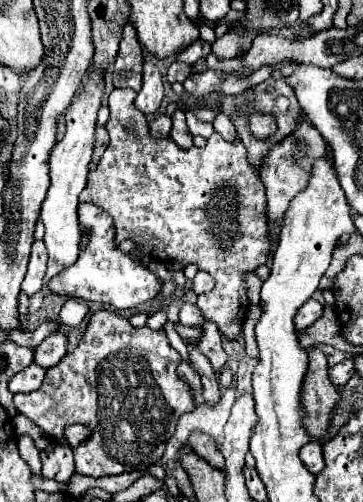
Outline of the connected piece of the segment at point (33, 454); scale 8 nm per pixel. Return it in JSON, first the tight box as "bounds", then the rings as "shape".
{"bounds":[18,435,42,475],"shape":[[[22,435],[22,437],[18,439],[18,449],[20,449],[22,459],[32,467],[32,471],[34,471],[36,475],[40,475],[40,467],[42,467],[42,463],[40,463],[40,459],[38,459],[40,455],[38,455],[38,449],[36,449],[32,437]]]}

